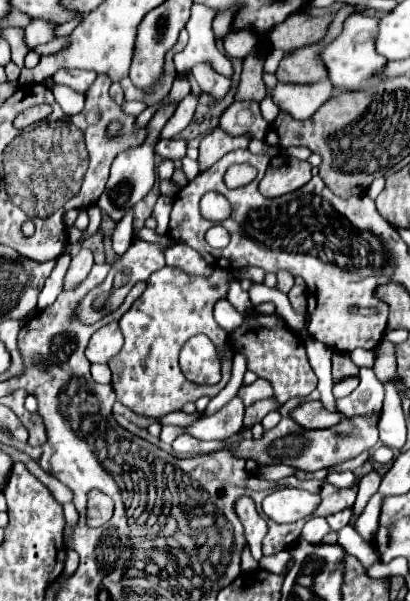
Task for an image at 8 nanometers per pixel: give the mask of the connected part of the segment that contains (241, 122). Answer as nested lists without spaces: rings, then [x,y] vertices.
[[[235,101],[219,117],[219,127],[229,135],[251,135],[253,139],[263,141],[269,129],[269,123],[261,117],[259,103]]]

